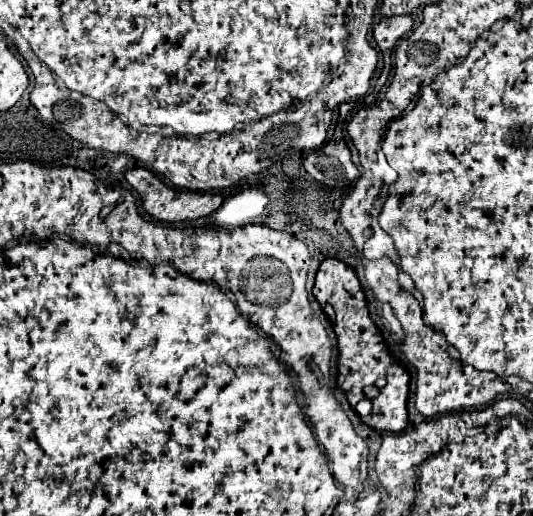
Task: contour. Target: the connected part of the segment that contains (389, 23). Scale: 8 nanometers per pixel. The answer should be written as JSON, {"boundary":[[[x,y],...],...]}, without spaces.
{"boundary":[[[410,14],[386,16],[374,26],[374,40],[380,46],[380,50],[394,48],[396,40],[400,40],[406,32],[410,32],[412,26],[414,26],[414,18]]]}

